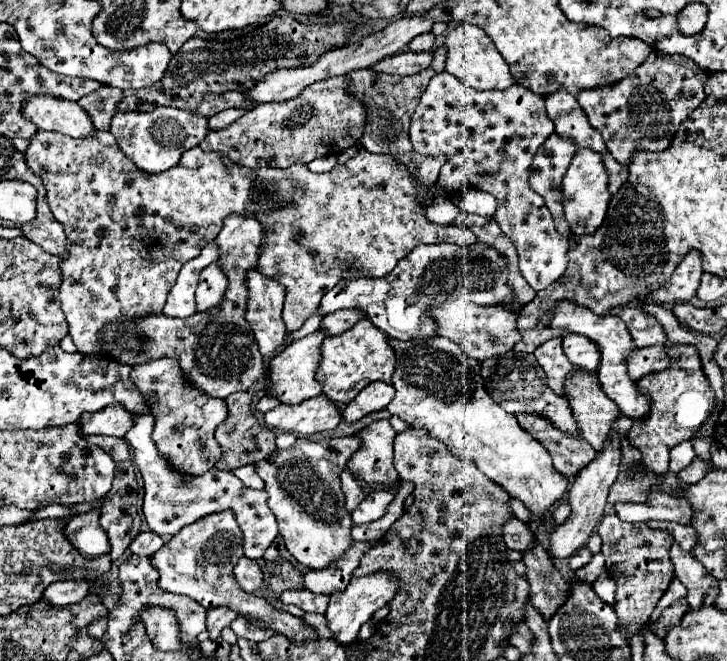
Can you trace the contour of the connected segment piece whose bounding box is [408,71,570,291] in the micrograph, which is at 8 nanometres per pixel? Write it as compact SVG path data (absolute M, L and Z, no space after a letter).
M444 71L430 79L430 85L426 87L410 119L410 131L408 131L412 149L416 153L426 155L426 157L446 155L446 163L442 165L440 177L438 177L438 185L444 191L460 191L472 185L496 197L498 211L494 215L494 221L498 223L502 233L514 243L522 277L534 291L546 289L548 285L556 283L566 273L568 251L570 251L570 243L564 235L556 231L552 215L548 207L544 205L544 199L536 191L532 191L528 185L532 157L536 155L538 147L550 137L550 133L554 133L554 123L546 115L546 107L542 99L544 99L542 95L534 95L530 89L518 83L504 91L478 91L478 89L462 85L458 79L454 79L454 75Z

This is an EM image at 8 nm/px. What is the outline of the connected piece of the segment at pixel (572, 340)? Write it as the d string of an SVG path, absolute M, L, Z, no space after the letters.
M570 335L562 341L562 347L564 347L566 357L576 367L582 367L582 369L588 369L588 371L598 369L600 353L598 353L596 343L592 343L592 339L586 339L584 335Z

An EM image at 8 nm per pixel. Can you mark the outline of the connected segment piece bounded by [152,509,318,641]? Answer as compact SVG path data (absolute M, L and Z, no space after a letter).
M224 509L224 511L206 515L198 521L182 527L170 539L170 543L166 543L156 555L152 555L152 563L160 571L160 581L158 581L160 589L164 589L168 593L186 595L190 599L196 599L206 609L220 607L220 605L230 607L238 615L252 617L254 623L258 623L262 627L270 627L276 633L284 633L288 639L294 639L294 641L318 639L316 631L310 629L308 625L304 625L304 621L300 617L282 613L282 611L274 609L264 597L244 593L242 589L236 587L238 583L234 583L232 569L234 569L234 563L242 555L244 555L242 553L242 531L238 527L234 511Z

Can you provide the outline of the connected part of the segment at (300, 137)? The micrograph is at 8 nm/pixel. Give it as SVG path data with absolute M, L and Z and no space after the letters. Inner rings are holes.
M330 77L322 83L314 83L306 87L298 97L282 101L282 103L262 103L254 109L248 109L246 115L236 119L232 125L220 131L210 131L206 139L200 143L202 151L218 151L226 155L234 163L242 163L244 167L288 167L294 163L310 163L316 157L340 153L348 147L358 147L362 139L362 131L366 129L366 107L362 101L358 101L354 95L350 95L348 89L350 79L344 77Z

